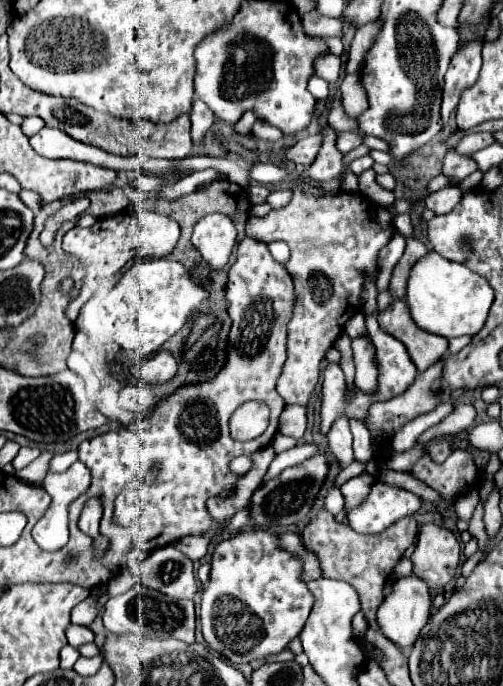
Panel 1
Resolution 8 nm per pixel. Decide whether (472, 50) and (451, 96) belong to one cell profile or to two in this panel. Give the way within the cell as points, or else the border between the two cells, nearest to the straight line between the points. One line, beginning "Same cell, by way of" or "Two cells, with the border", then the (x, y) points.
Same cell, by way of (461, 60), (452, 78)

